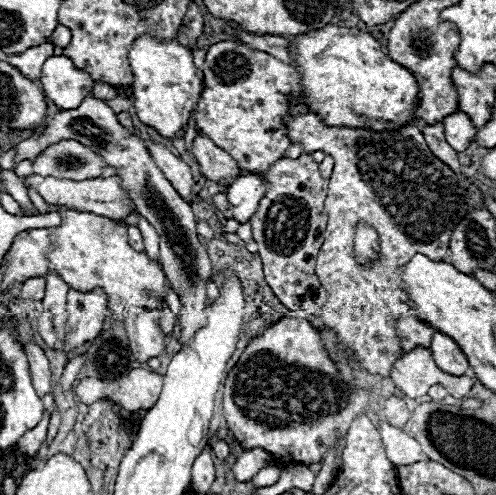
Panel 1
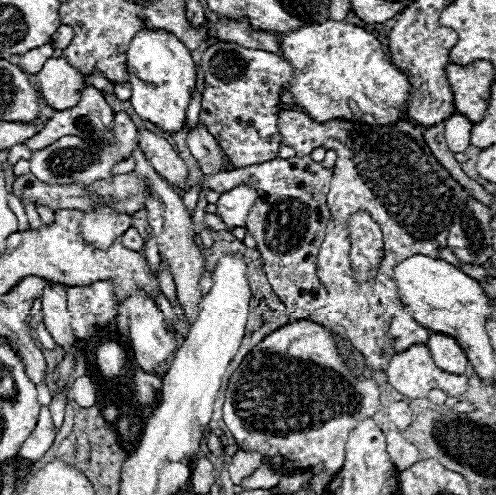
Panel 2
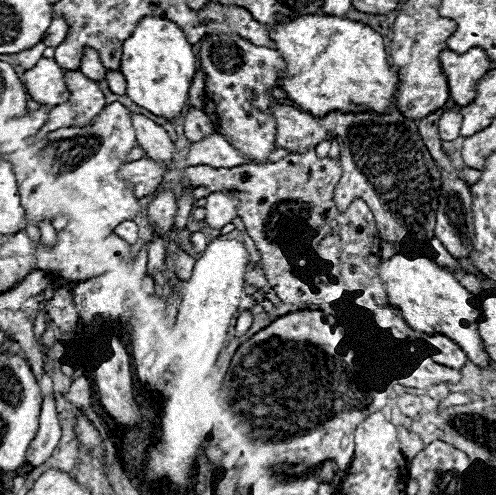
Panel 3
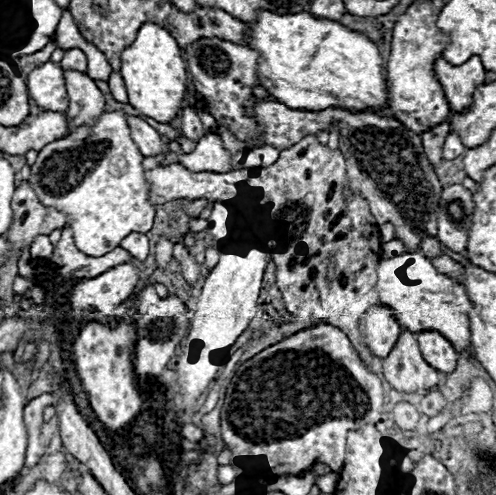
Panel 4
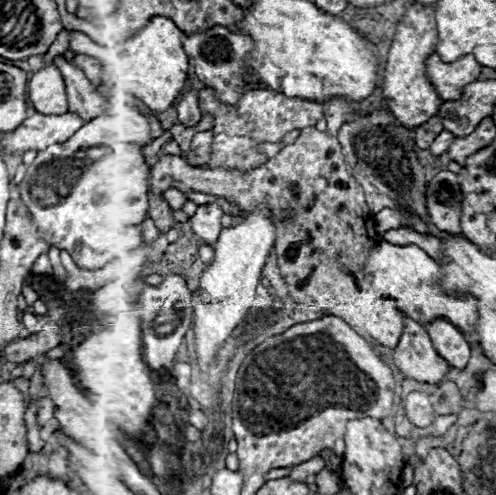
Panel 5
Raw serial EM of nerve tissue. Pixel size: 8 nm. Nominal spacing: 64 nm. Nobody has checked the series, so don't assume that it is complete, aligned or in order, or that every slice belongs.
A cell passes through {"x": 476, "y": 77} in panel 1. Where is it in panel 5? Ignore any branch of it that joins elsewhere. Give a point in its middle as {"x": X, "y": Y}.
{"x": 448, "y": 77}

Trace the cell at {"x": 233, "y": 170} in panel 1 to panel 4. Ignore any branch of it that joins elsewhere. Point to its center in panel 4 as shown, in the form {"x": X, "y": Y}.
{"x": 191, "y": 124}

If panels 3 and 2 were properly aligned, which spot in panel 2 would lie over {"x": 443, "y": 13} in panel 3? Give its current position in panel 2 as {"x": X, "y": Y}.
{"x": 441, "y": 23}

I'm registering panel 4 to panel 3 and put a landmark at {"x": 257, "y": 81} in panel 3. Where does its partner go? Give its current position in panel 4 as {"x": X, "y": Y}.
{"x": 249, "y": 83}

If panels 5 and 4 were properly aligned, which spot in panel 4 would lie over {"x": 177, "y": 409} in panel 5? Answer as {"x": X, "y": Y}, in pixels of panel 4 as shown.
{"x": 164, "y": 418}

